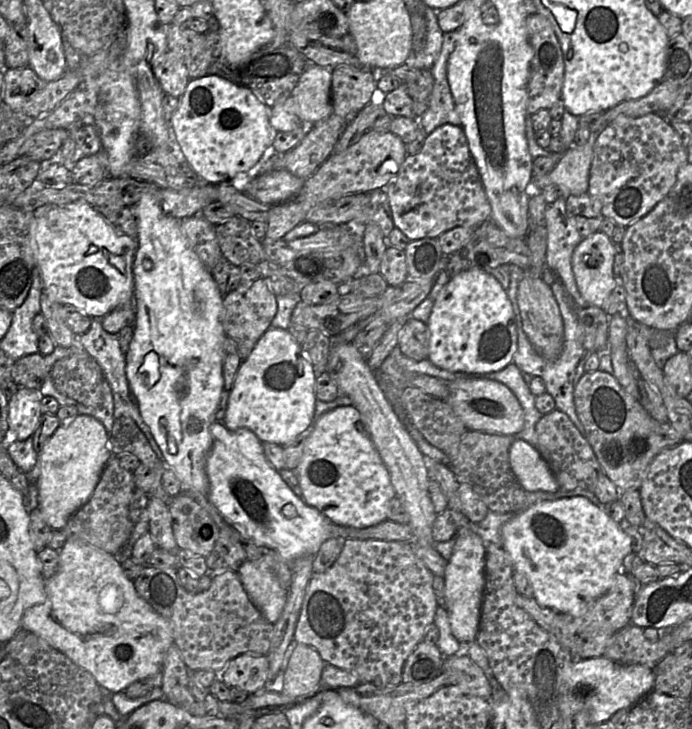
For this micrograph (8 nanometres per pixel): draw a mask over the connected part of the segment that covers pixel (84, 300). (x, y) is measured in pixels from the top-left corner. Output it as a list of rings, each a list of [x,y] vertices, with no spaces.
[[[78,200],[61,206],[44,205],[33,211],[30,222],[30,243],[35,265],[41,272],[42,288],[61,304],[72,304],[91,318],[106,314],[124,303],[134,301],[133,265],[137,241],[119,234],[88,202]]]

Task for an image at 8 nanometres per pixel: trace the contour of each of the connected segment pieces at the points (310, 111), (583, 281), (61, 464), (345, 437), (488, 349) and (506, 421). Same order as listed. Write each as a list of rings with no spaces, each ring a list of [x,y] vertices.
[[[317,64],[309,65],[300,76],[292,96],[302,124],[313,125],[333,113],[331,79],[332,70]]]
[[[600,230],[582,238],[573,251],[574,278],[580,294],[590,306],[602,308],[615,286],[615,254],[615,243]]]
[[[77,414],[73,419],[64,420],[60,423],[37,456],[39,468],[39,477],[36,481],[38,508],[45,522],[52,529],[62,530],[70,517],[88,502],[100,480],[105,465],[112,456],[108,434],[103,424],[94,417]]]
[[[352,405],[336,407],[319,418],[305,443],[296,475],[303,500],[335,525],[362,529],[387,520],[391,501],[397,496],[361,414]]]
[[[483,268],[458,273],[441,289],[427,321],[428,360],[450,372],[487,373],[512,363],[517,350],[515,315],[507,291]]]
[[[458,379],[448,383],[447,401],[469,430],[516,436],[525,424],[524,411],[514,393],[504,384],[489,379]]]

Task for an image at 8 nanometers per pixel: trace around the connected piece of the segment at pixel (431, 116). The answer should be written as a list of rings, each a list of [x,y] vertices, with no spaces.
[[[458,31],[444,33],[441,52],[431,68],[434,85],[428,108],[419,118],[419,125],[427,134],[448,123],[462,127],[447,77],[448,59],[457,40]]]

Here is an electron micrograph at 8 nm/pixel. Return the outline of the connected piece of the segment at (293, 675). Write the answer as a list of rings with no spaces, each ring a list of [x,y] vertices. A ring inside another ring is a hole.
[[[297,643],[284,671],[281,692],[290,697],[311,697],[320,689],[325,661],[313,647]]]

